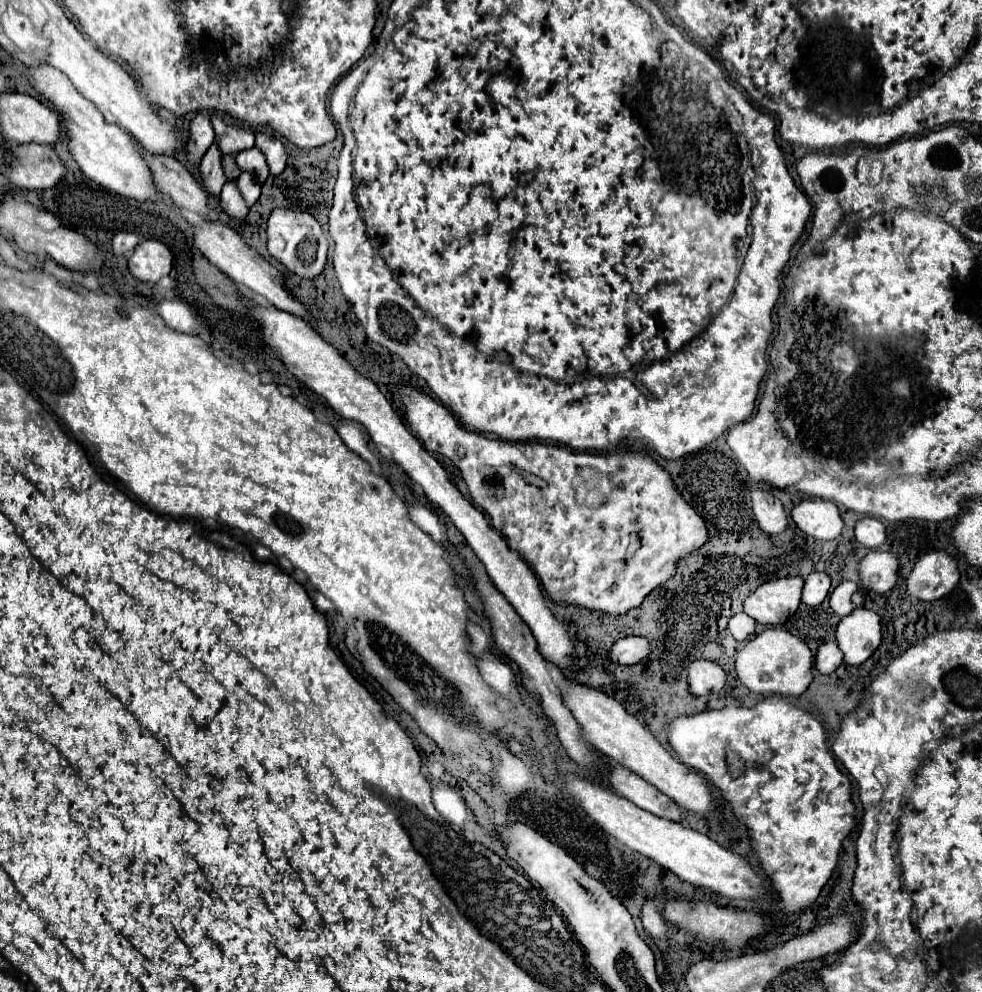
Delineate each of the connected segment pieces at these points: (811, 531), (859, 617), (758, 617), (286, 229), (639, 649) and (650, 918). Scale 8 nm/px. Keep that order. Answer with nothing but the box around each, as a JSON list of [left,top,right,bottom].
[[791,499,843,541],[835,609,881,665],[743,577,801,627],[267,207,327,279],[609,637,649,665],[643,901,667,937]]

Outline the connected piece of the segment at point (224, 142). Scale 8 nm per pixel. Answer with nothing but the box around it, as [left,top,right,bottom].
[211,113,255,155]

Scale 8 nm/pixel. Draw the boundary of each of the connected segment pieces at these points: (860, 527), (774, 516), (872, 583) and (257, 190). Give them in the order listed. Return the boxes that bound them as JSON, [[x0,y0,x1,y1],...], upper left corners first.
[[855,517,885,549],[751,489,787,535],[859,551,897,593],[237,173,261,207]]

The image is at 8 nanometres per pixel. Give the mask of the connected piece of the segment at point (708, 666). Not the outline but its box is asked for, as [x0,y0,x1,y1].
[689,659,725,695]

